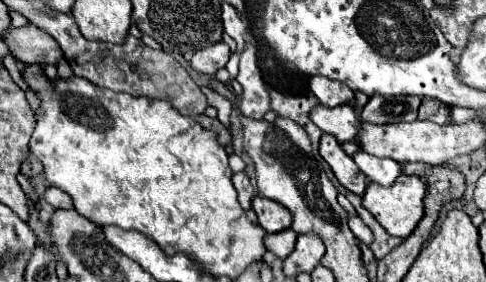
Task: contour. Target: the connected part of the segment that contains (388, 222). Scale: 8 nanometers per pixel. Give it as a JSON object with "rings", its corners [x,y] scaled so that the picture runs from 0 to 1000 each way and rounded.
{"rings":[[[825,617],[809,660],[800,667],[788,667],[788,660],[776,660],[776,652],[759,652],[751,688],[747,688],[747,738],[755,738],[772,780],[805,830],[805,837],[817,837],[817,844],[837,844],[858,787],[870,773],[870,695],[874,695],[874,652],[866,631],[858,624],[837,624],[837,617]]]}

